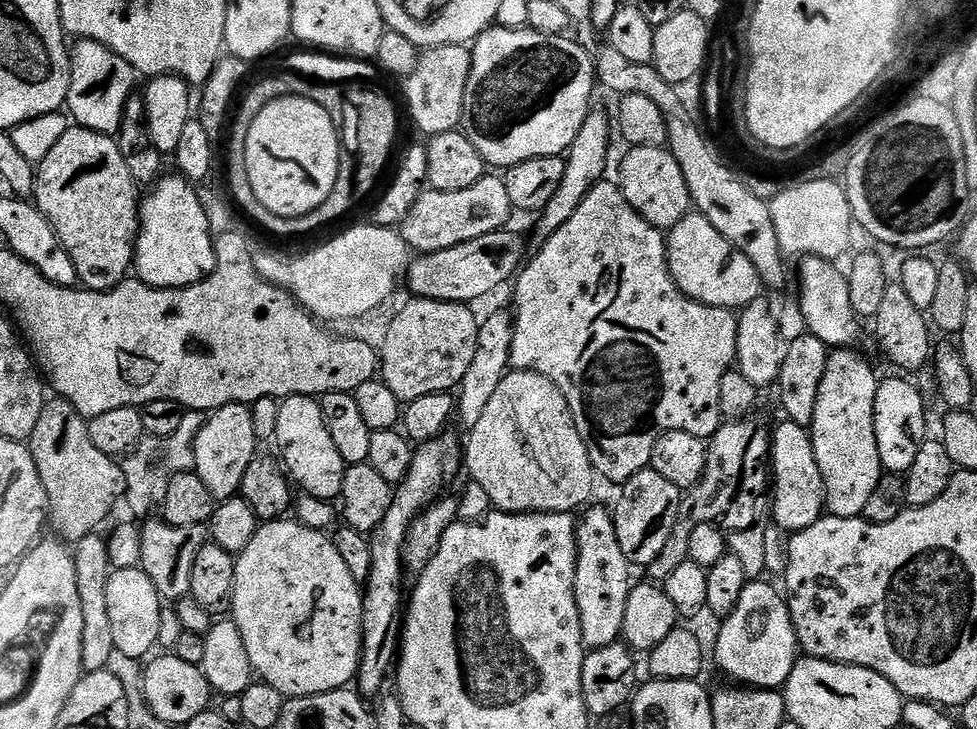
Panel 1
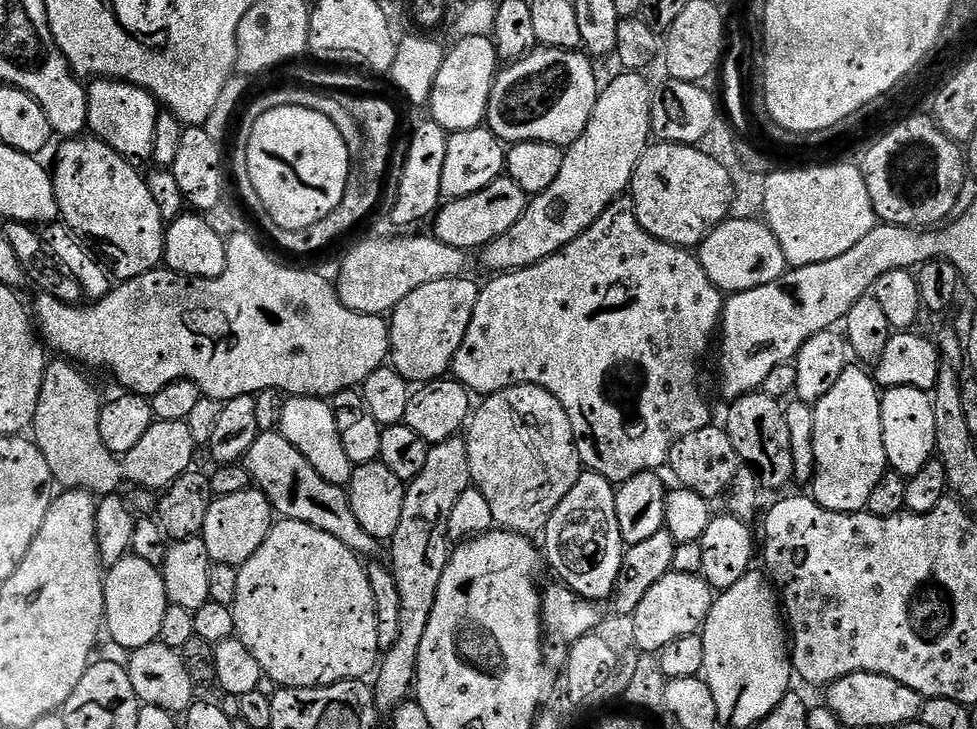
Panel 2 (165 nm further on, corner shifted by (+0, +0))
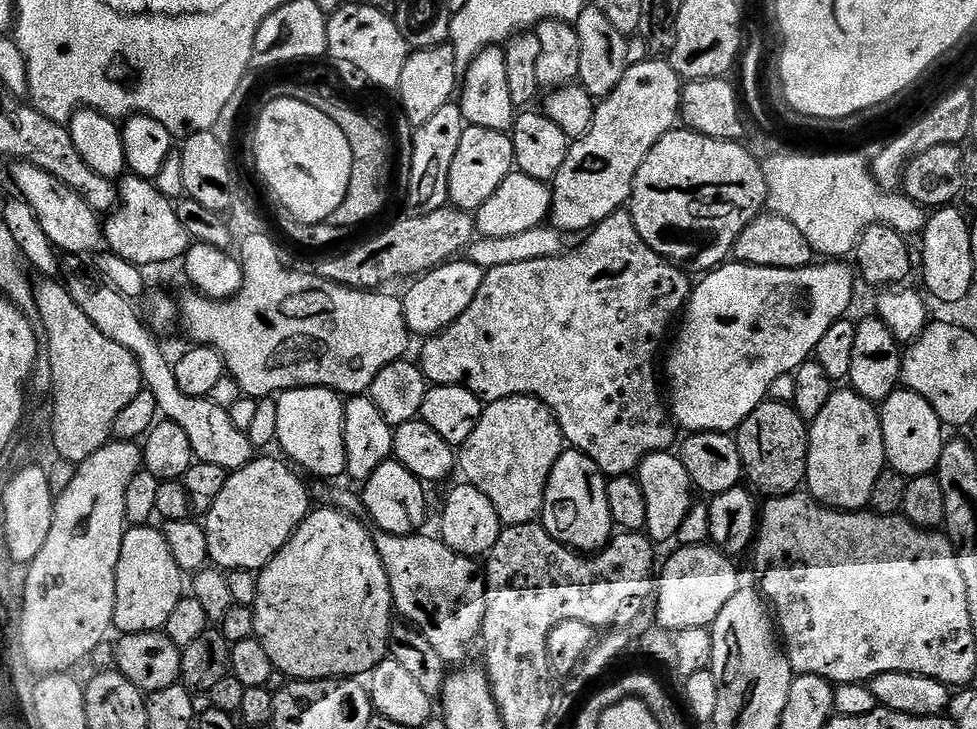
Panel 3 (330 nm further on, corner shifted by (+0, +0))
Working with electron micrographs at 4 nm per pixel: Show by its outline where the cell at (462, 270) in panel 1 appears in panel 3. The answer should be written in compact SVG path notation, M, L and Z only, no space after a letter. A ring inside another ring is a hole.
M649 58L640 65L627 66L613 92L595 105L592 125L588 133L571 141L566 154L566 162L562 162L562 170L558 170L556 179L551 181L551 227L559 228L565 234L571 234L571 232L584 234L603 222L610 214L621 211L631 201L638 166L646 162L646 154L650 154L650 150L654 150L656 143L667 132L677 127L681 119L681 91L680 75L672 69L667 59Z

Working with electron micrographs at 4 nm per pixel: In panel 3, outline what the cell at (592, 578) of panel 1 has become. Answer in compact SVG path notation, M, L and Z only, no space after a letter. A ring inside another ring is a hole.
M565 450L554 462L544 491L542 523L558 543L581 554L595 554L612 539L614 525L606 498L608 480L586 454Z

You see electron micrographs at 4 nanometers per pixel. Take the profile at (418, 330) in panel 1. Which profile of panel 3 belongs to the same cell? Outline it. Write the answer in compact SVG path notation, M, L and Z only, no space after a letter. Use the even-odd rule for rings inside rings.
M453 258L447 264L439 264L422 276L411 281L408 293L403 293L404 317L409 333L413 337L427 338L435 336L443 328L449 328L453 322L474 302L474 294L484 281L485 269L474 266L467 258Z

